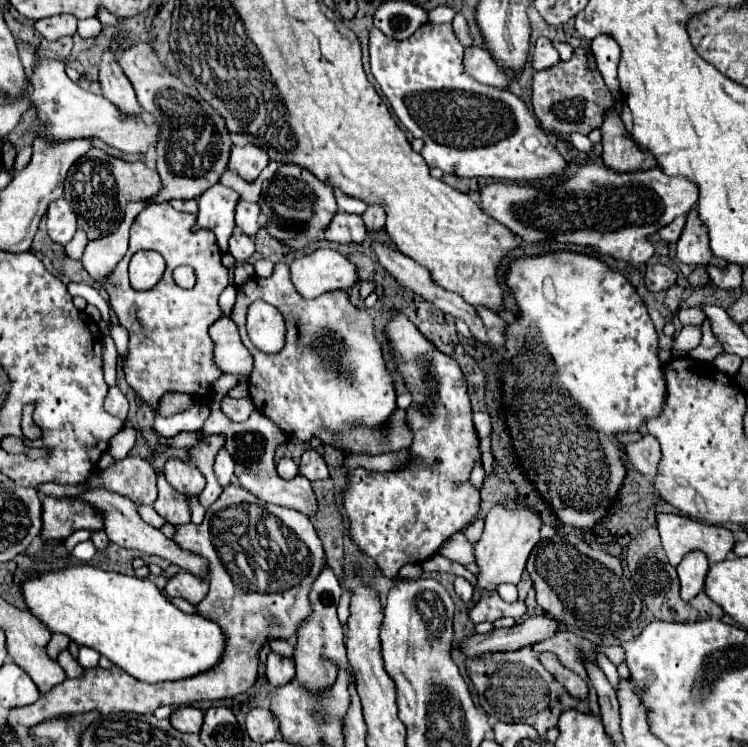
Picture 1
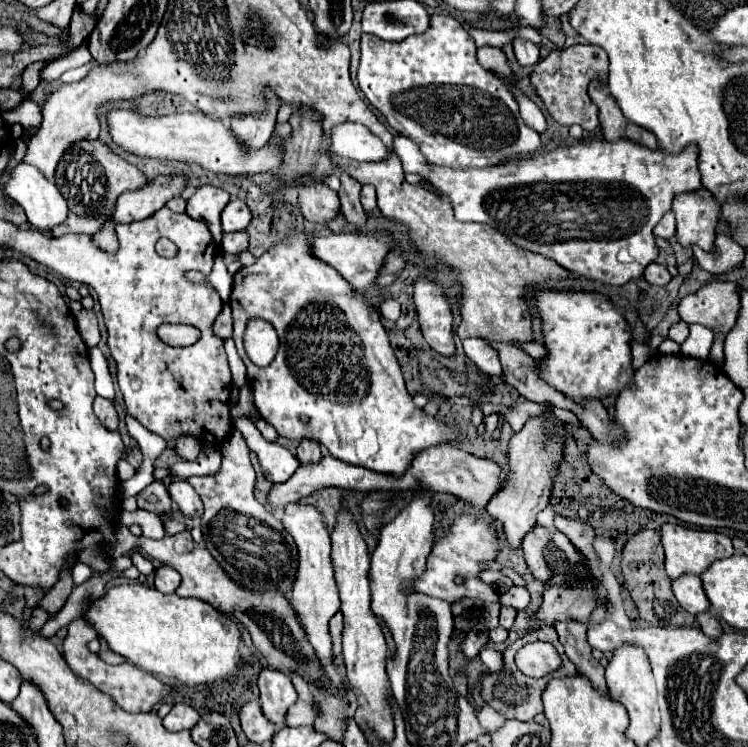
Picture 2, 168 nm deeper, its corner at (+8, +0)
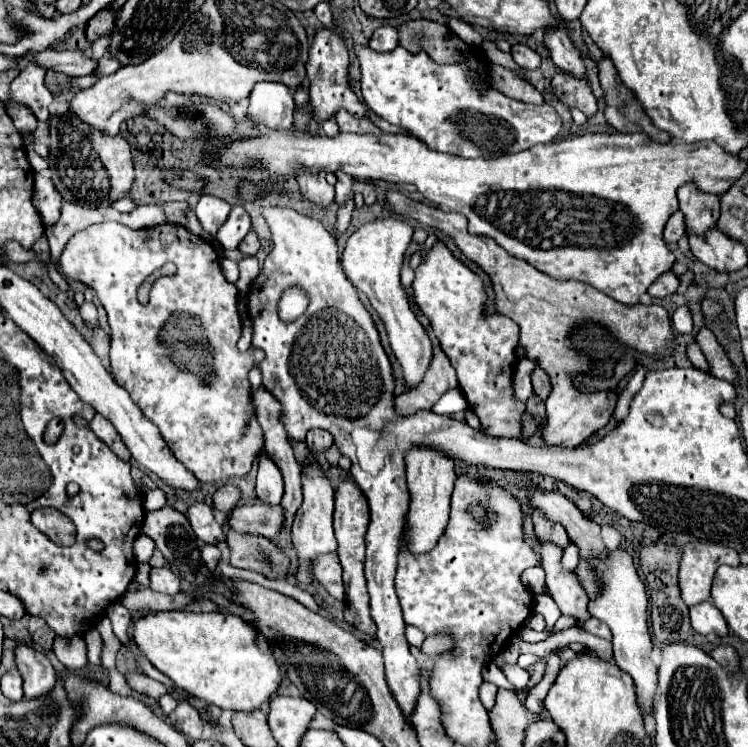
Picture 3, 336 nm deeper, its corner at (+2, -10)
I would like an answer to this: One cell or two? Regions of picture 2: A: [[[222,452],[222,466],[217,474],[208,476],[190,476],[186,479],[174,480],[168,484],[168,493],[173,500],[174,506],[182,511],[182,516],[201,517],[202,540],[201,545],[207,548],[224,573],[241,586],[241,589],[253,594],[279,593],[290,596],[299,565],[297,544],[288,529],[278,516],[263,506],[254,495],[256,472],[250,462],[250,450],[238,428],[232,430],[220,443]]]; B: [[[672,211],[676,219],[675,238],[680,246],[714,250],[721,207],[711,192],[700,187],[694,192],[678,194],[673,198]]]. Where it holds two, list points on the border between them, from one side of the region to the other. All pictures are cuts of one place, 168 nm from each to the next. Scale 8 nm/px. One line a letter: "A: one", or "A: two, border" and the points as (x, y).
A: two, border (184, 479), (199, 496), (202, 504), (201, 516)
B: one

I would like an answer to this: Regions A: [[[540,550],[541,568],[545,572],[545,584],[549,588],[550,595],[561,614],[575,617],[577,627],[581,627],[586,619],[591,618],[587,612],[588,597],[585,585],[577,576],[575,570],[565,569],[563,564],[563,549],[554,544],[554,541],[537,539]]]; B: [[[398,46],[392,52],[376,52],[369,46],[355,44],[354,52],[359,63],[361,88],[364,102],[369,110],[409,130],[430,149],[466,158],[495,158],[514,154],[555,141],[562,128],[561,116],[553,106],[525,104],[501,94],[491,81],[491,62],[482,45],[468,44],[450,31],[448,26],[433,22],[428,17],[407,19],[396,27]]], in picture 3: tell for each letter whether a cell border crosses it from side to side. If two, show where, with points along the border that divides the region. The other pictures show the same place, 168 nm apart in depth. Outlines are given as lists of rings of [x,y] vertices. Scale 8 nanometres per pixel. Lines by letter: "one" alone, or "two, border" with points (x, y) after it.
A: one
B: two, border (398, 46), (411, 53), (423, 50), (439, 64), (459, 63), (479, 87), (492, 87)

